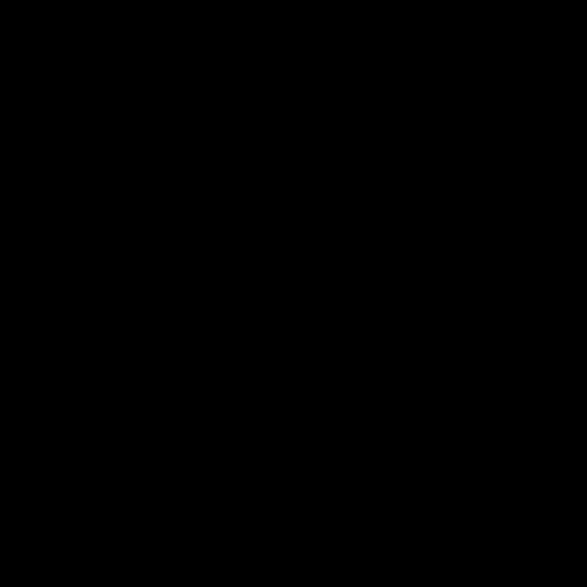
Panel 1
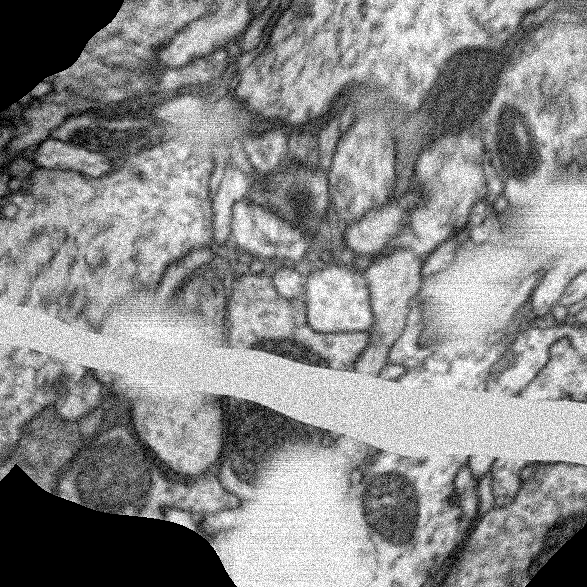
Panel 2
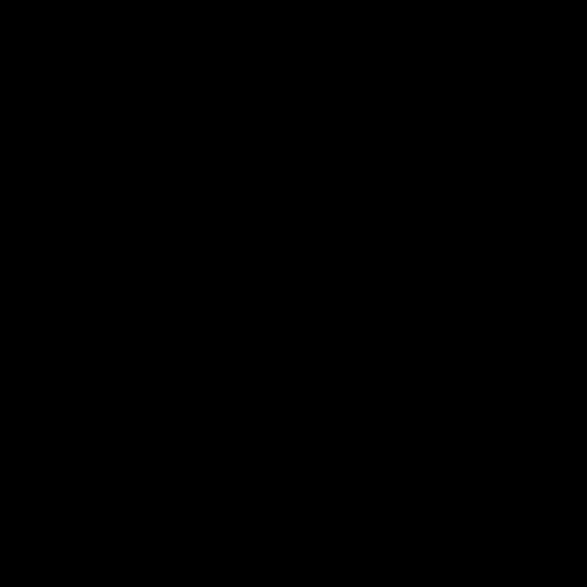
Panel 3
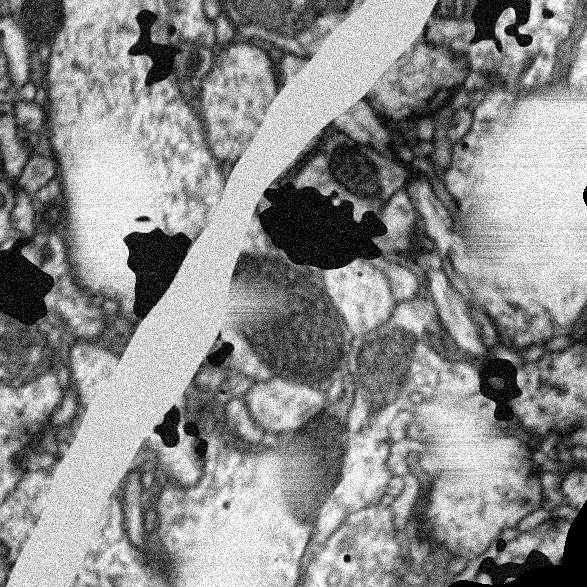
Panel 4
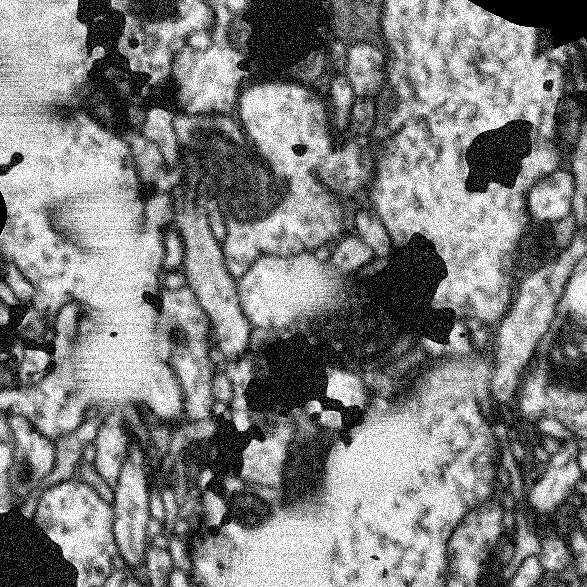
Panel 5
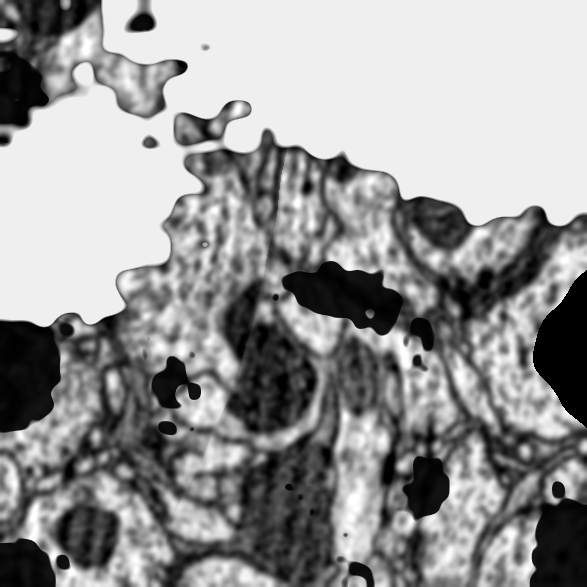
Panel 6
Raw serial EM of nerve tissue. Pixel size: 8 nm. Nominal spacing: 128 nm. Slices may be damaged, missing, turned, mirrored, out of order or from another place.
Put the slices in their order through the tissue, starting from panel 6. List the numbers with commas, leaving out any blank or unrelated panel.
6, 4, 5, 2

